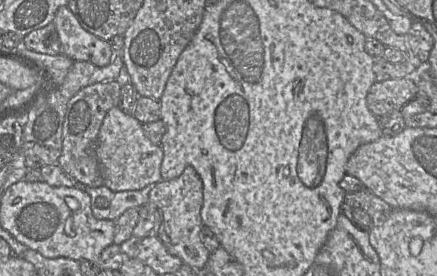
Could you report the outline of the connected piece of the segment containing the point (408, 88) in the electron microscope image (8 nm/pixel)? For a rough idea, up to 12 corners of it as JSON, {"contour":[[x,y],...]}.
{"contour":[[415,77],[376,81],[366,96],[380,117],[418,93]]}

